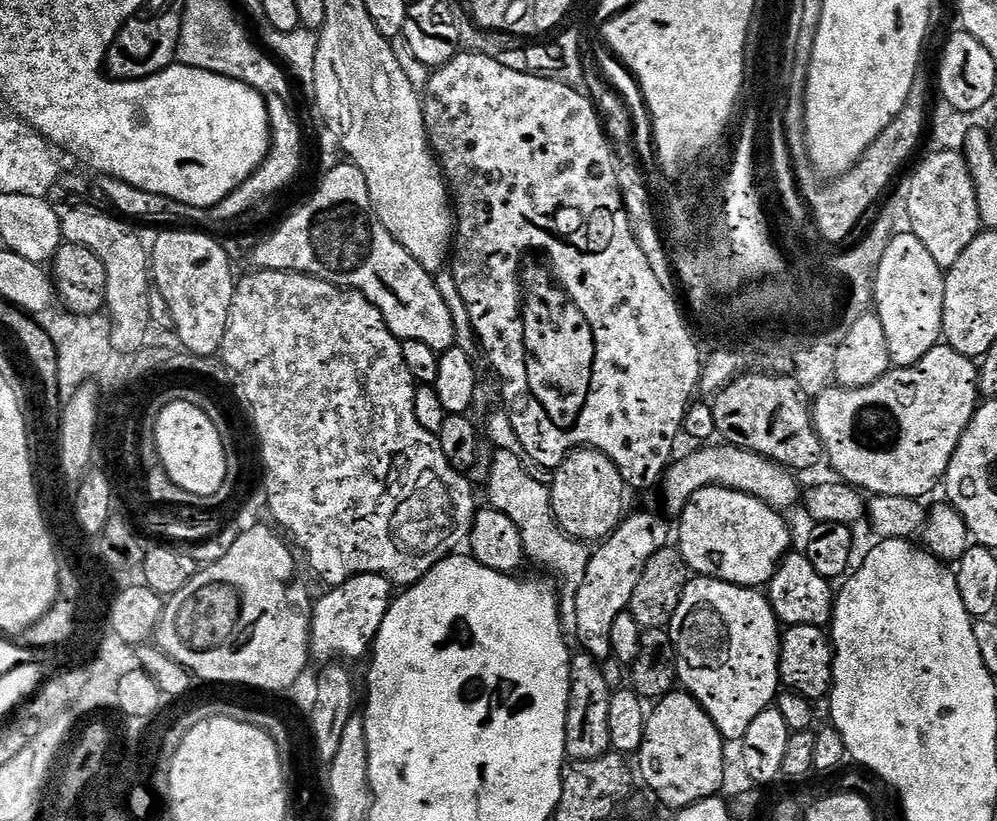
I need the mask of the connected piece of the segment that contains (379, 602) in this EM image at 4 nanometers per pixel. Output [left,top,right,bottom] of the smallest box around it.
[311,572,393,662]

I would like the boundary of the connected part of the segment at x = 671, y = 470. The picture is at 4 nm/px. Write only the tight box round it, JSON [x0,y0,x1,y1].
[662,442,801,514]

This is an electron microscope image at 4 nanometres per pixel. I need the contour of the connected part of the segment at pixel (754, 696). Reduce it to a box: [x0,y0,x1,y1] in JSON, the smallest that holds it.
[672,576,782,741]

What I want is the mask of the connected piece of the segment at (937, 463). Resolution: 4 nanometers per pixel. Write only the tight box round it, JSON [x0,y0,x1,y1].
[812,342,981,498]

